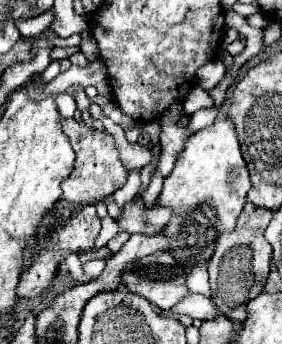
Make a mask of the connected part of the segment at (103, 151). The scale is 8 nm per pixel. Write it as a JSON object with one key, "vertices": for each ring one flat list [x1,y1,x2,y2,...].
{"vertices":[[63,119,61,125,65,129,65,135,71,141,71,147,75,149,77,159,75,159,75,165,73,165,73,175,79,179,79,189,71,189,71,175,61,183,63,199,67,199,71,203,89,205,89,203,103,201,115,189,125,185,127,169,123,167,121,157,119,157,119,149,115,147,115,141,113,141,113,137,109,133,93,130,85,123,78,123,75,119]]}

